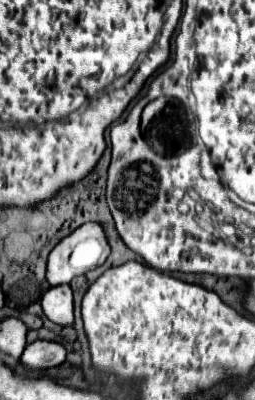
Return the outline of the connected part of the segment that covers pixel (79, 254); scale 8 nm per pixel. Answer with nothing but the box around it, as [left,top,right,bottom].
[47,222,111,286]

